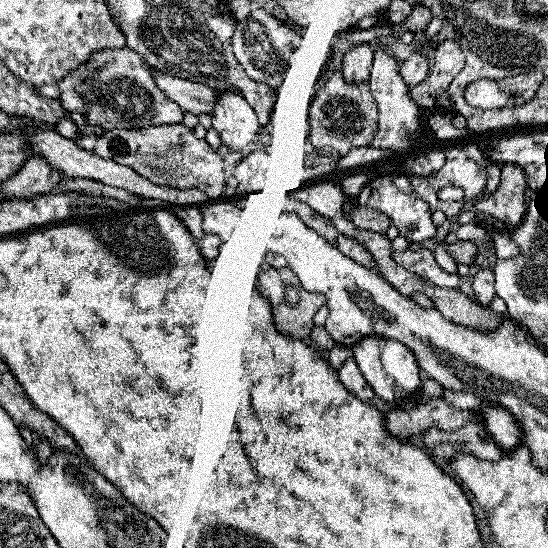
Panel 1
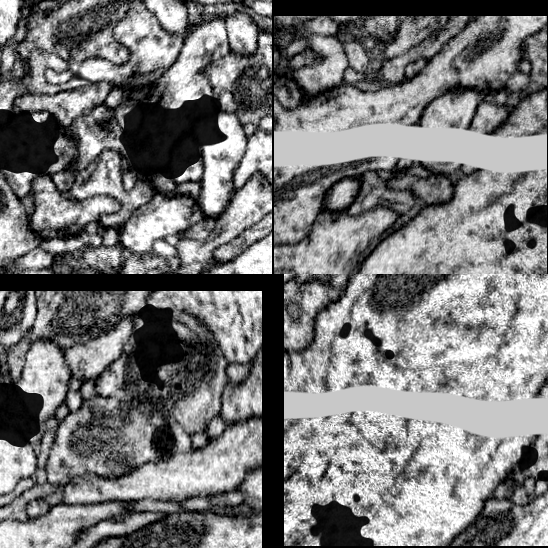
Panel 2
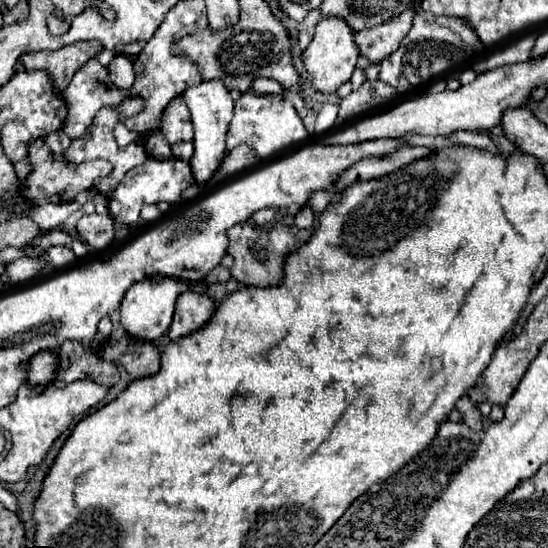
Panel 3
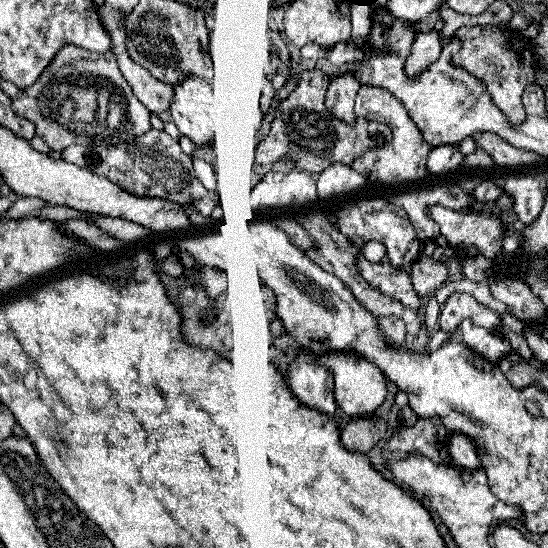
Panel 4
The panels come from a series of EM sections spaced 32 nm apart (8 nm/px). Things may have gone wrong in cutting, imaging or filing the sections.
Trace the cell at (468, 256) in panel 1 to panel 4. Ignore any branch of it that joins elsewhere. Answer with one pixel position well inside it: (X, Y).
(427, 275)

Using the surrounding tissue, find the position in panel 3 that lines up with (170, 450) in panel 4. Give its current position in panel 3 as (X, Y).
(296, 408)

